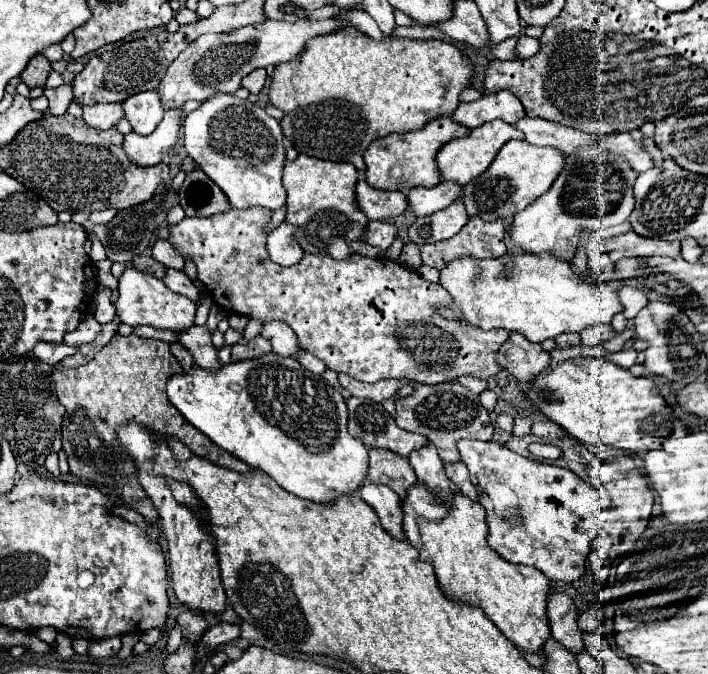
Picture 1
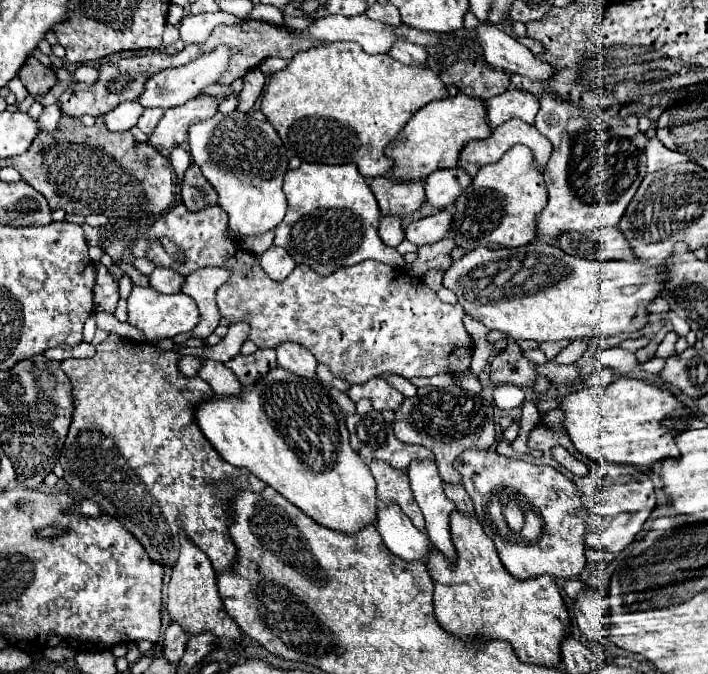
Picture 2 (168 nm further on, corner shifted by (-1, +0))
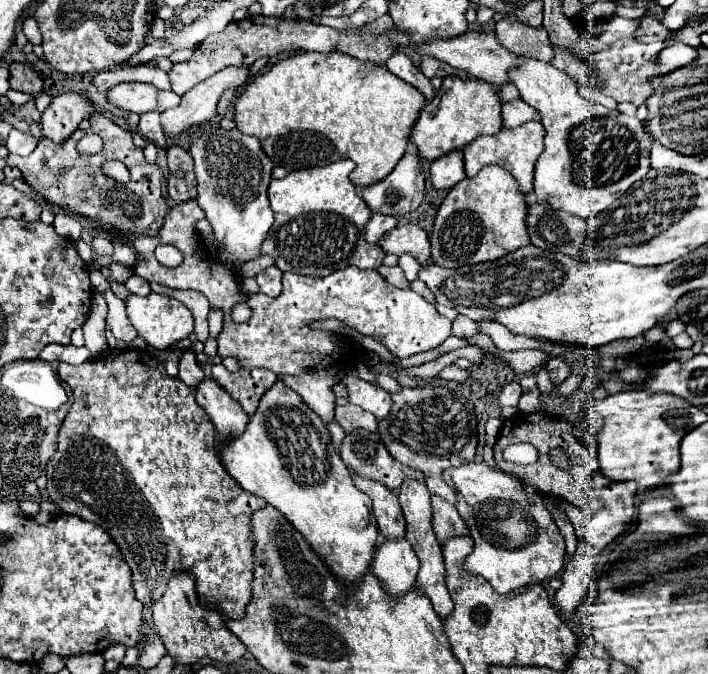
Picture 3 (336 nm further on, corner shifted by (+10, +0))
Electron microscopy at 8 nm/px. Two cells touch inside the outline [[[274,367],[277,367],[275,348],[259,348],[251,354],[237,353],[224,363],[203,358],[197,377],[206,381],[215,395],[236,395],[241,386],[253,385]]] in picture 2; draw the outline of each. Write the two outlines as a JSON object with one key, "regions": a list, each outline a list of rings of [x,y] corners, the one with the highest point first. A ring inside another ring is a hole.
{"regions":[[[[259,348],[251,354],[237,353],[232,359],[225,361],[224,366],[228,366],[236,374],[241,386],[253,385],[269,369],[277,367],[276,350]]],[[[203,358],[197,377],[206,381],[215,395],[236,395],[241,391],[241,384],[236,374],[224,366],[224,363]]]]}

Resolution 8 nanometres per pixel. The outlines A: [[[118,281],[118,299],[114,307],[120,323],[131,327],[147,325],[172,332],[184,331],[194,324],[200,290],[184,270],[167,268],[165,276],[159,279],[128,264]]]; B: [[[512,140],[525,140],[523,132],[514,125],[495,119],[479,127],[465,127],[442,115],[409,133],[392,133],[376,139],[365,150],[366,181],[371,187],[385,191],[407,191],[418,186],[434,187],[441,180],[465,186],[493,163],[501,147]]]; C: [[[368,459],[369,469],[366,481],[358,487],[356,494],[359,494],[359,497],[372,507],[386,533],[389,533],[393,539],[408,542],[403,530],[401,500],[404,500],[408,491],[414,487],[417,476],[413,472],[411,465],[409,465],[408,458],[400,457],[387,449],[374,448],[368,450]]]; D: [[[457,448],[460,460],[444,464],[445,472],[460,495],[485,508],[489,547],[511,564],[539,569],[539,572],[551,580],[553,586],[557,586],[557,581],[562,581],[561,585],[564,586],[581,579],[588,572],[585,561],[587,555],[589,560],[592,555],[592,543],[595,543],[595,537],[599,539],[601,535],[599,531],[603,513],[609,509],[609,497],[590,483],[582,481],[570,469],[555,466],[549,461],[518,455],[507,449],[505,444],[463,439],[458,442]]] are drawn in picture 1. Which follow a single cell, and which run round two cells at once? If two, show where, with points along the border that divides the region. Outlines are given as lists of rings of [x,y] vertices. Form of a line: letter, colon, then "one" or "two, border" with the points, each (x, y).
A: two, border (162, 279), (173, 291), (184, 294), (197, 302)
B: two, border (470, 132), (464, 136), (449, 140), (436, 153), (436, 164), (442, 179)
C: two, border (366, 480), (384, 484), (402, 499)
D: two, border (461, 460), (466, 467), (469, 480), (476, 491), (478, 501)

